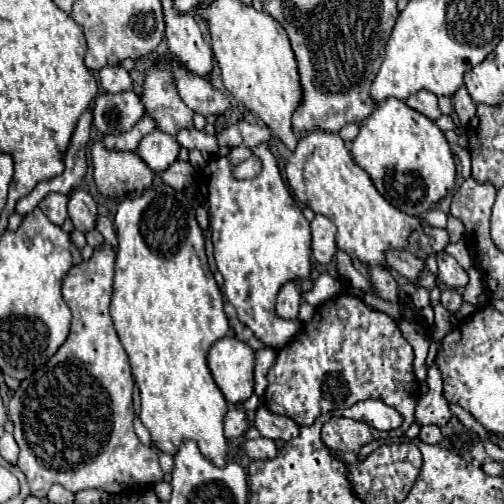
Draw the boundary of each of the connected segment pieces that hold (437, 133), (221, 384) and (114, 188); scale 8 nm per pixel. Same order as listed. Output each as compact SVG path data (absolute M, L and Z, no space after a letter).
M388 98L386 102L378 104L376 110L362 122L360 134L352 142L350 150L354 162L368 172L372 178L376 190L400 212L406 212L410 216L424 216L440 198L444 198L452 188L456 180L456 162L450 152L450 146L444 138L444 132L424 114L412 110L406 106L406 102L398 98Z
M234 336L218 340L208 352L208 368L228 404L242 404L252 396L254 350L246 342Z
M104 142L92 144L92 168L98 190L104 196L140 194L152 184L152 170L136 152L118 152L104 146Z

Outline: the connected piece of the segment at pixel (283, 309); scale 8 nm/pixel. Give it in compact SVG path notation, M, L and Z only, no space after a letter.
M294 280L286 282L280 292L278 292L278 300L276 300L276 312L282 318L296 318L298 316L298 308L300 308L300 300L302 294L296 286Z

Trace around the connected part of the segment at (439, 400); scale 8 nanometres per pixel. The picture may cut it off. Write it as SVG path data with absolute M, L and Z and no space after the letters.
M430 366L426 384L428 384L428 392L422 394L416 402L416 412L414 412L416 424L442 426L452 418L452 412L448 408L446 398L442 396L442 378L440 378L440 372L436 370L436 366Z

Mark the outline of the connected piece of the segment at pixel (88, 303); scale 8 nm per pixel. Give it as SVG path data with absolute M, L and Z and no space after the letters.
M104 242L100 248L94 250L90 260L82 260L66 272L66 276L62 278L62 296L72 310L70 334L66 342L58 348L58 352L46 362L42 372L34 372L30 378L20 382L20 388L14 392L8 404L10 420L14 422L14 438L20 446L16 466L26 474L30 494L36 498L46 498L52 484L62 484L74 494L84 488L104 488L110 494L120 494L134 482L146 488L158 484L164 476L158 464L158 456L148 446L140 444L132 428L134 378L130 374L128 356L118 340L112 318L108 314L114 258L114 248Z

